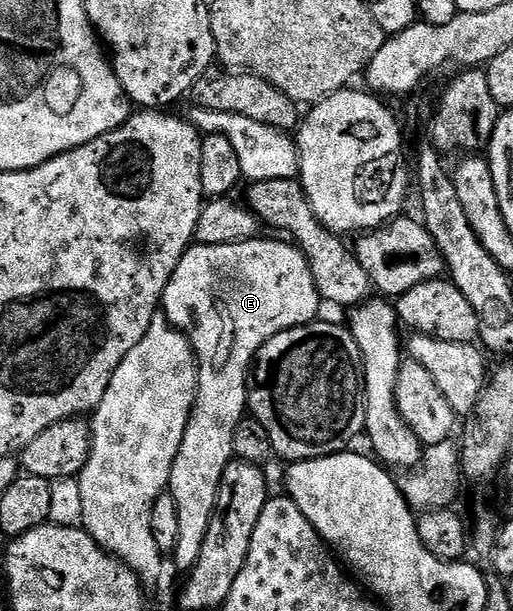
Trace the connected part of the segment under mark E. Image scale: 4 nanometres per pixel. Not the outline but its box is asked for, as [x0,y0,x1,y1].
[160,237,324,573]

